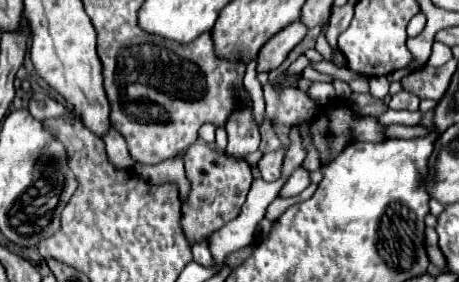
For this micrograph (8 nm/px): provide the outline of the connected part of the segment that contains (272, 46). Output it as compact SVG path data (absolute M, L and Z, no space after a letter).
M294 22L276 36L272 36L272 40L268 40L258 52L256 72L270 72L278 68L286 60L288 52L304 40L304 36L306 36L306 28L300 22Z

